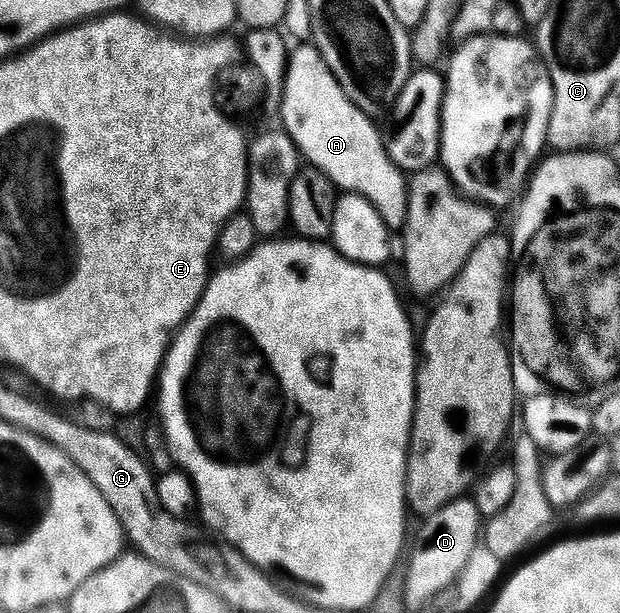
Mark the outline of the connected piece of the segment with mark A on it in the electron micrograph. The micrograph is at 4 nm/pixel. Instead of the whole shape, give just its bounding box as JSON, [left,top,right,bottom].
[279,42,407,230]

